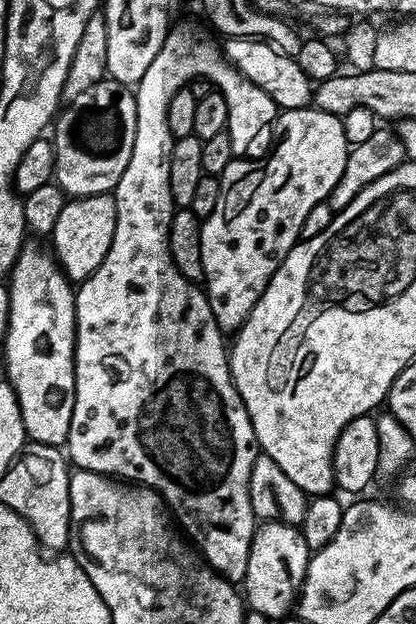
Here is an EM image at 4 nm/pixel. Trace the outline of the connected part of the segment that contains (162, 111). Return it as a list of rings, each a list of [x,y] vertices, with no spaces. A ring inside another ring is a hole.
[[[175,26],[168,29],[165,44],[161,44],[161,52],[149,64],[145,76],[141,76],[138,86],[134,87],[135,103],[137,104],[137,136],[133,140],[133,156],[129,156],[129,164],[125,172],[121,172],[121,180],[117,180],[115,189],[115,203],[117,204],[117,228],[113,232],[113,244],[109,244],[109,252],[105,252],[105,260],[93,276],[84,282],[78,283],[75,290],[75,399],[73,400],[73,416],[69,420],[69,436],[65,443],[65,454],[78,469],[92,470],[98,474],[106,474],[116,480],[126,480],[132,484],[150,486],[152,490],[159,491],[163,497],[166,509],[173,515],[174,521],[181,527],[182,533],[188,539],[196,542],[198,553],[204,562],[215,573],[226,578],[232,584],[242,583],[245,572],[249,568],[249,548],[257,529],[257,519],[251,501],[249,500],[249,476],[253,472],[253,460],[261,453],[259,441],[253,432],[253,424],[249,420],[249,412],[237,392],[235,382],[231,378],[231,364],[229,361],[229,346],[223,338],[224,331],[220,330],[217,320],[213,316],[213,308],[209,308],[206,293],[196,283],[190,282],[173,264],[169,252],[169,224],[177,209],[173,200],[173,192],[169,188],[169,156],[173,141],[169,132],[167,117],[169,116],[169,100],[178,90],[190,87],[197,78],[210,82],[212,87],[220,90],[225,96],[225,104],[229,104],[229,120],[227,130],[231,136],[231,152],[235,158],[248,160],[266,159],[273,146],[273,131],[275,120],[281,111],[253,80],[249,80],[237,67],[228,62],[223,55],[220,43],[214,42],[203,30],[195,26]]]

